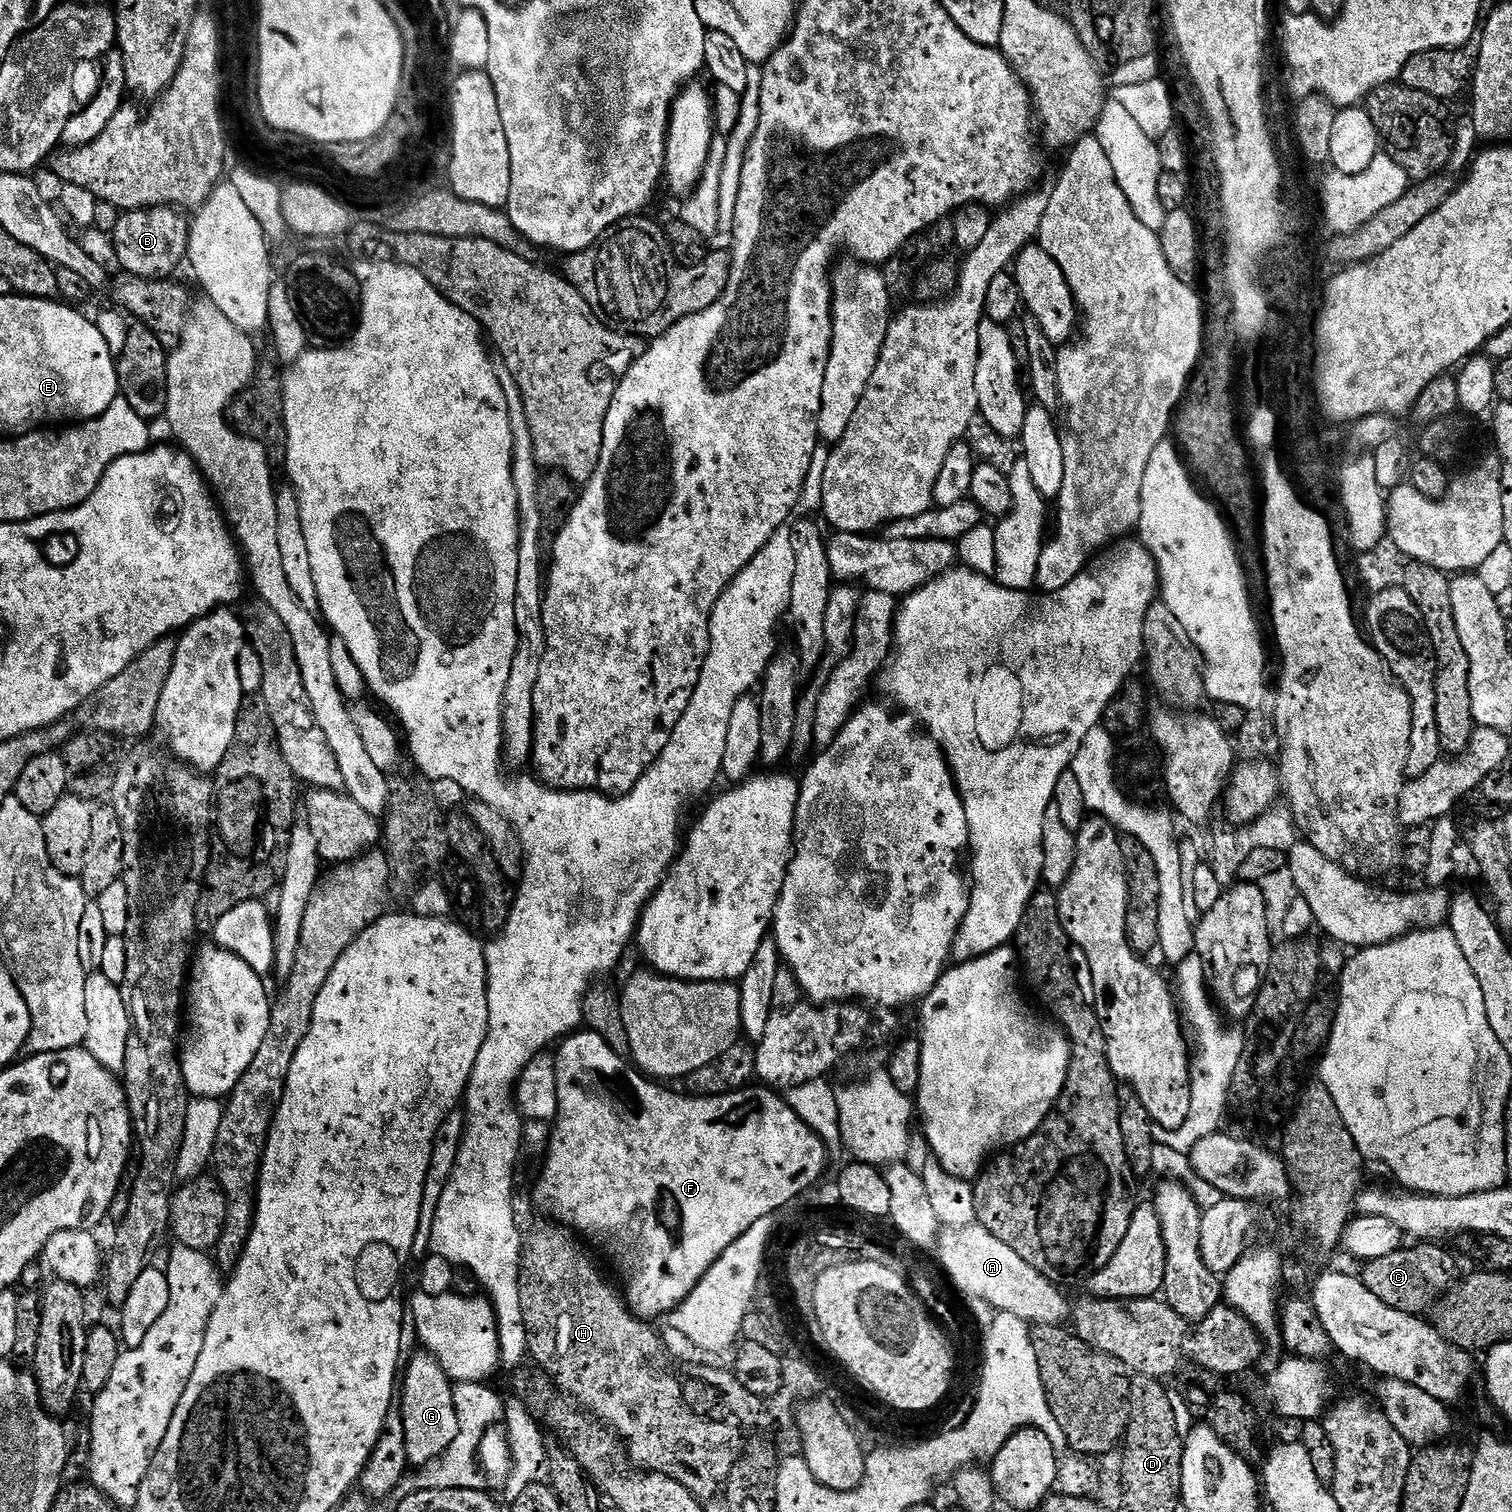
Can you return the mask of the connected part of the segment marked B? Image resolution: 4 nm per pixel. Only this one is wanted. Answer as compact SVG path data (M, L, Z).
M158 204L155 208L134 208L125 211L121 215L118 226L110 233L110 240L116 243L116 256L120 259L120 264L125 273L132 273L136 276L149 278L164 278L172 274L180 263L185 263L188 255L188 239L192 233L189 217L184 217L183 211L175 207Z

